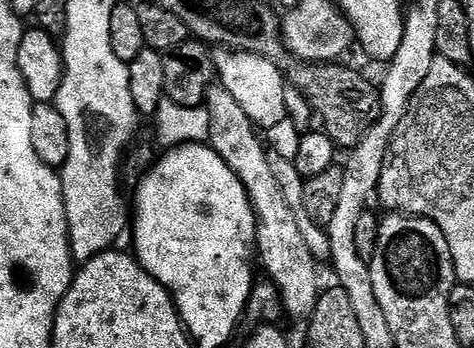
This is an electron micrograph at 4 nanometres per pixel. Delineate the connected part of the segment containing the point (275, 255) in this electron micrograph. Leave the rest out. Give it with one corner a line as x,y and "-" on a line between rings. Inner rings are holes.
220,85
210,87
203,106
209,110
211,129
209,130
208,146
212,147
223,161
243,181
243,189
253,206
257,218
257,242
255,244
259,263
265,266
268,282
277,286
281,294
281,305
286,316
293,319
308,320
317,304
319,286
317,287
317,267
319,260
307,249
307,241
303,241
299,229
295,225
295,217
287,201
283,201
283,189
279,189
279,181
275,181
275,173
271,169
270,152
265,152
263,144
257,140
258,128
253,126
251,117
243,113
239,101
227,93

